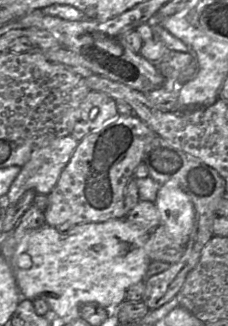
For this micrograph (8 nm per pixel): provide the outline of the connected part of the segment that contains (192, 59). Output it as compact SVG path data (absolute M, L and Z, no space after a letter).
M168 50L155 64L168 83L185 84L198 71L198 61L192 52Z

